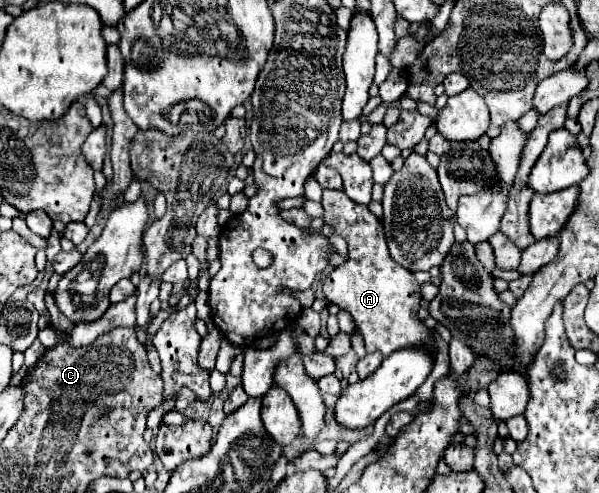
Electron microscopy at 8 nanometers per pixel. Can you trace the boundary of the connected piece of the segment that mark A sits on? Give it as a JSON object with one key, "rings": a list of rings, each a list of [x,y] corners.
{"rings":[[[325,189],[321,205],[325,209],[325,225],[333,227],[333,233],[343,237],[349,245],[347,261],[335,267],[323,279],[323,295],[329,303],[335,303],[351,313],[365,339],[367,353],[381,351],[387,357],[401,347],[415,345],[425,345],[431,353],[435,353],[435,341],[429,329],[417,317],[417,309],[421,303],[419,283],[415,281],[415,275],[411,271],[403,269],[391,259],[381,221],[365,205],[355,205],[355,201],[351,201],[343,191]]]}

